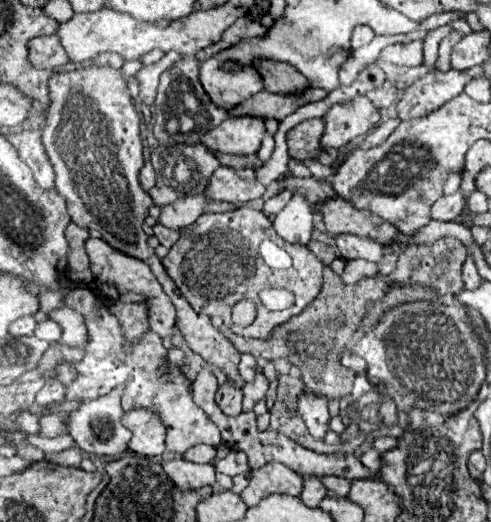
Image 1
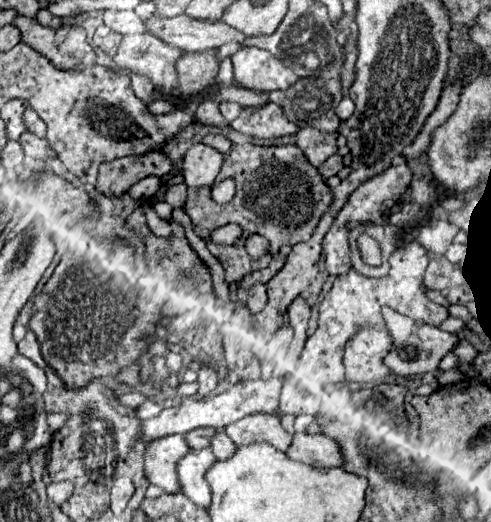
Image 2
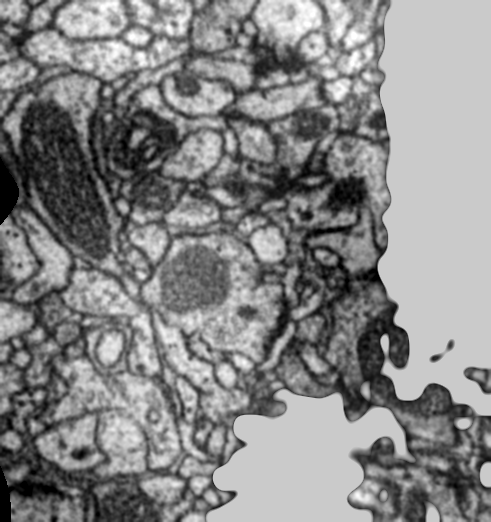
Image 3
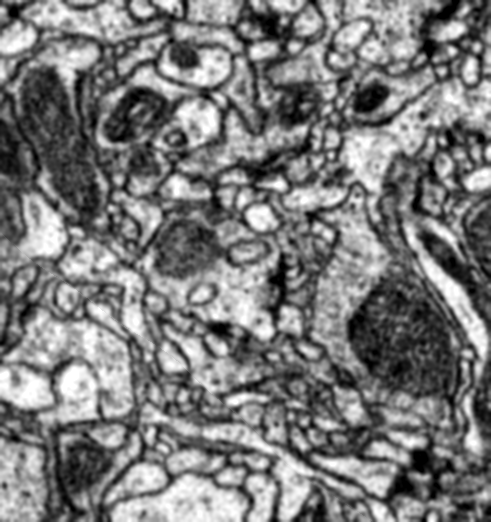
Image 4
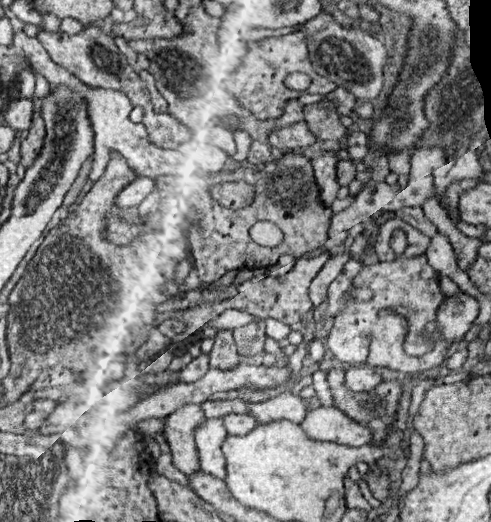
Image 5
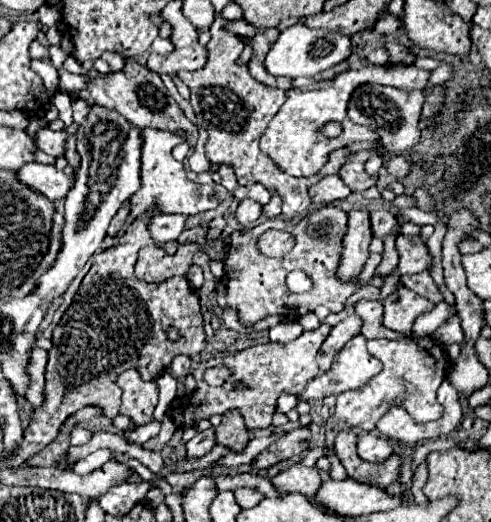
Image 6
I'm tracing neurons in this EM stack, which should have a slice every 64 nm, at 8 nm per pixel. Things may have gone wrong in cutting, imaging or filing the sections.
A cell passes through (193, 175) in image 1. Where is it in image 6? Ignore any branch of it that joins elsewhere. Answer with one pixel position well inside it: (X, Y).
(353, 172)

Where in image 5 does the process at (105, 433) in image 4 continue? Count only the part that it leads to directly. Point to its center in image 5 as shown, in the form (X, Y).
(359, 378)

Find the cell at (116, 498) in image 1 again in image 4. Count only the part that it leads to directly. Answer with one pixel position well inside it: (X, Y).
(85, 471)

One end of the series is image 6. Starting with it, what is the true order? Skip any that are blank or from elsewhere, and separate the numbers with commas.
6, 5, 4, 3, 2, 1

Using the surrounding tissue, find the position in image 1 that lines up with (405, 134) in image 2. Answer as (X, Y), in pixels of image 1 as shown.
(89, 211)

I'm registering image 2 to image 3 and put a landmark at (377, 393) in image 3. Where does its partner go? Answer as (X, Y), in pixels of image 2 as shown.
(126, 338)

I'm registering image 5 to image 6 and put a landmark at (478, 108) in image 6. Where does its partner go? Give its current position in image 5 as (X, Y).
(444, 62)

